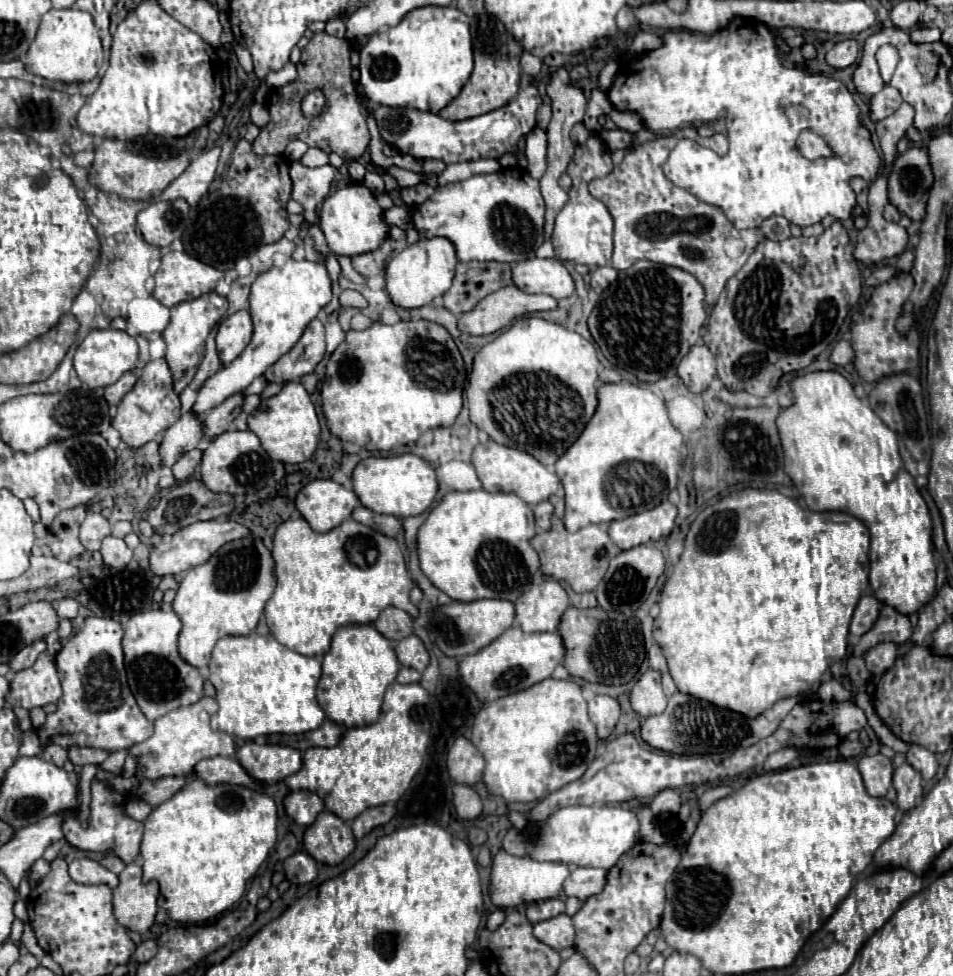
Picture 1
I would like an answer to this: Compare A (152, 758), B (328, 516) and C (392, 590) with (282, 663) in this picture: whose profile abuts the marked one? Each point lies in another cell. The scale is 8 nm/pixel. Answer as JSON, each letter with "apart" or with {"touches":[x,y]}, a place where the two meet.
{"A":{"touches":[219,730]},"B":"apart","C":{"touches":[293,649]}}

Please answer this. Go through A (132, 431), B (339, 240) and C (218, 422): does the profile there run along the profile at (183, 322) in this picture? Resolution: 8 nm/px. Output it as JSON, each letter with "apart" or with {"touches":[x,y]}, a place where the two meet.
{"A":{"touches":[171,376]},"B":"apart","C":"apart"}

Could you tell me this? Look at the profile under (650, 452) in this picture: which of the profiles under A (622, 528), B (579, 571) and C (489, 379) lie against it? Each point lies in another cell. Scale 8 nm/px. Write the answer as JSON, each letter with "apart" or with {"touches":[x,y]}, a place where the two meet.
{"A":{"touches":[640,512]},"B":{"touches":[565,527]},"C":{"touches":[582,430]}}

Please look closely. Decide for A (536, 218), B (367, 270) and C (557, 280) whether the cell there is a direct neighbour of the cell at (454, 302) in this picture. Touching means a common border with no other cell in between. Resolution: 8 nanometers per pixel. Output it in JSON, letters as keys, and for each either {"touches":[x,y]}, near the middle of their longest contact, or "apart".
{"A":{"touches":[485,260]},"B":"apart","C":{"touches":[511,273]}}

